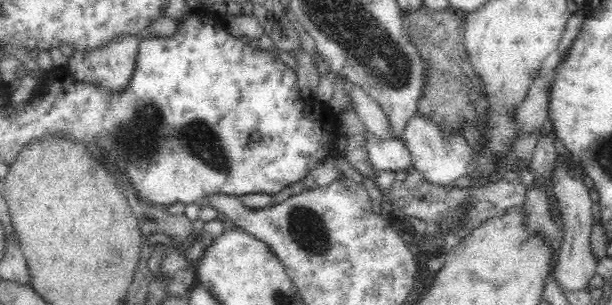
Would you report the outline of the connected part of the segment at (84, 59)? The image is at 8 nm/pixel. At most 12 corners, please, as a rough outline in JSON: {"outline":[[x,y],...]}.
{"outline":[[138,36],[73,48],[66,68],[113,92],[129,84]]}

